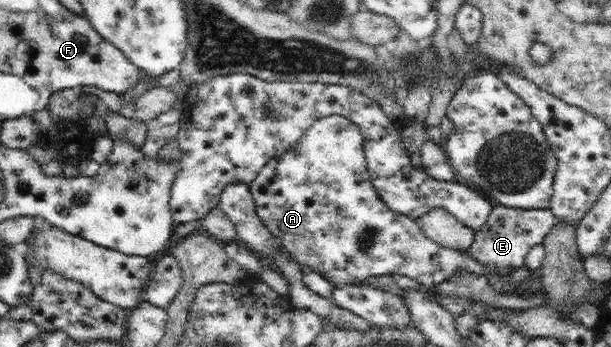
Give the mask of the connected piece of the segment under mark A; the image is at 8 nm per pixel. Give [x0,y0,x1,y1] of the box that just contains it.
[249,114,488,288]

